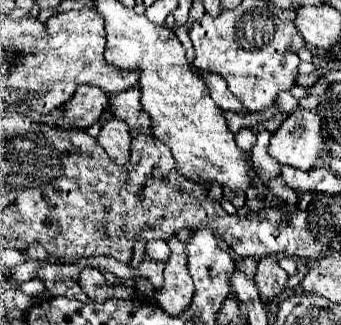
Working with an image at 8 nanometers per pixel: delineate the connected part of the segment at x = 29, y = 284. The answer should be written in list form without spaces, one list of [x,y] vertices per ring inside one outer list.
[[[31,279],[31,281],[25,281],[19,285],[19,289],[25,293],[25,295],[37,295],[41,291],[45,291],[45,285],[39,281],[39,279]]]

